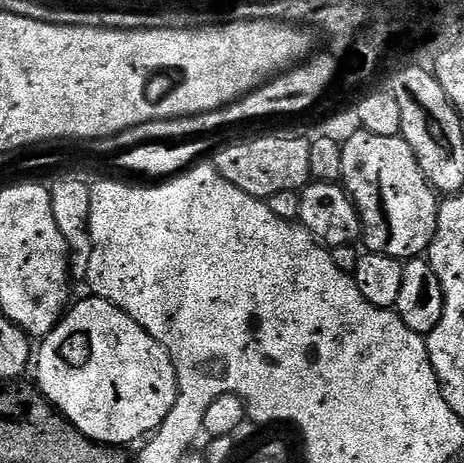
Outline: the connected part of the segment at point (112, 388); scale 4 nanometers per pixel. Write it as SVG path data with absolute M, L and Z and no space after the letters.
M95 296L71 307L58 325L45 336L34 358L35 385L41 394L69 418L87 438L108 446L127 447L127 442L139 443L156 433L157 428L170 416L170 408L178 400L178 376L168 350L150 336L126 312L114 304Z

